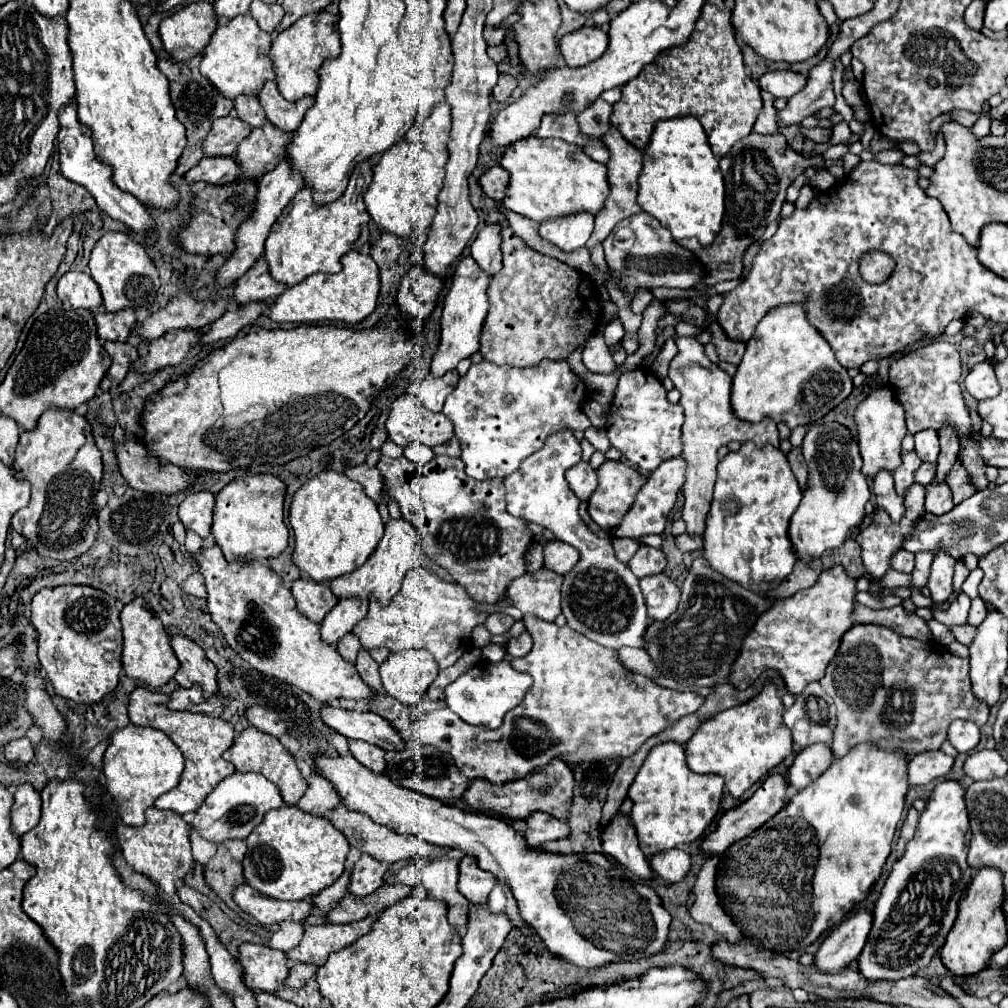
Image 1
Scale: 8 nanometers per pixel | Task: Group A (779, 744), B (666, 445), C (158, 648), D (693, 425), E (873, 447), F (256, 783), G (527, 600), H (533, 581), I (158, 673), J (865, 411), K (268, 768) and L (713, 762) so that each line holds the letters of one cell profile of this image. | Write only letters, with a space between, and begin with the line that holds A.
A L
B
C I
D
E J
F
G H
K

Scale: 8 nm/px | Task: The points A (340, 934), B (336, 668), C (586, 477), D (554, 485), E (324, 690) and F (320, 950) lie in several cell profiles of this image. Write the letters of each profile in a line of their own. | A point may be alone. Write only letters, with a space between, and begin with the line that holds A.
A F
B E
C
D

